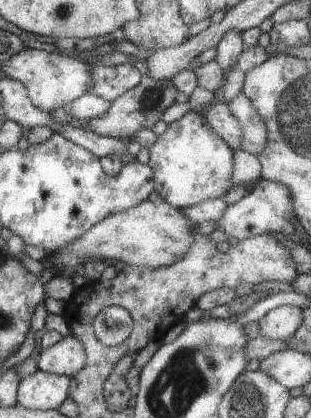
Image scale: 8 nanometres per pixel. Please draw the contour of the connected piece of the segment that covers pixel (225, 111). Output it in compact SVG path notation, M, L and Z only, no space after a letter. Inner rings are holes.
M217 99L200 111L205 122L231 147L241 149L241 129L233 111L226 103Z

